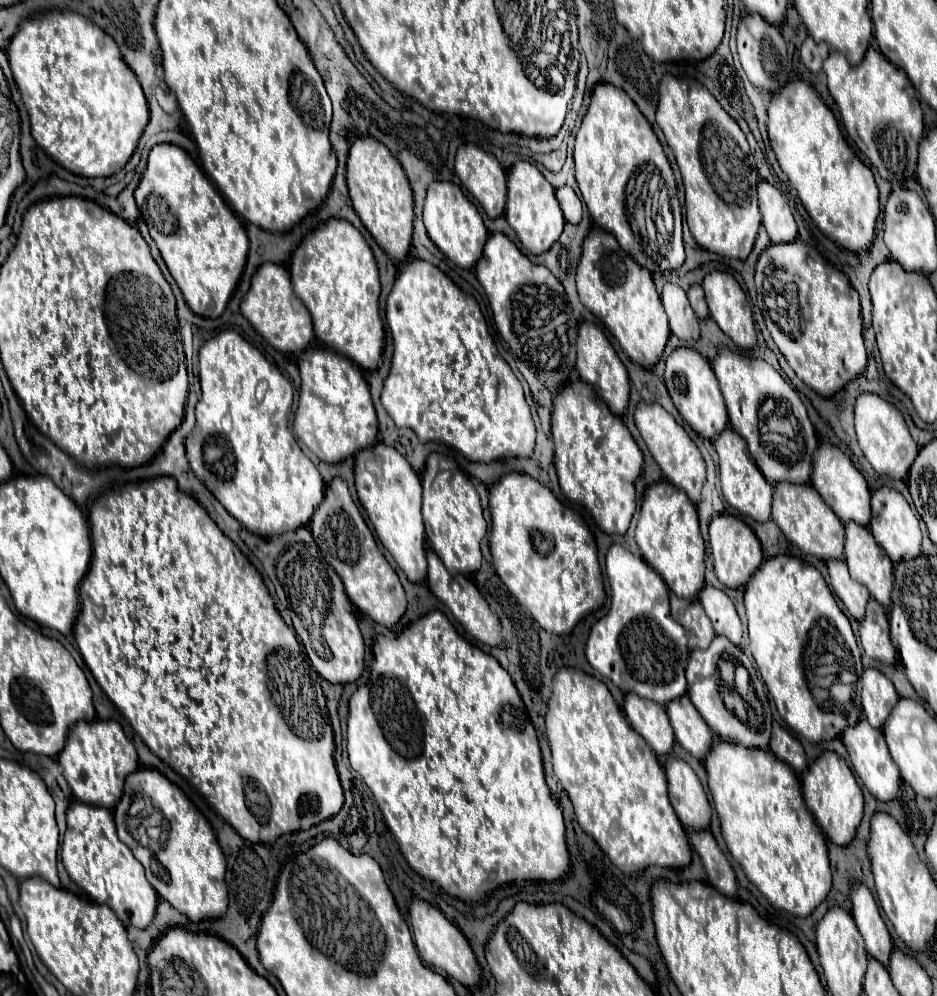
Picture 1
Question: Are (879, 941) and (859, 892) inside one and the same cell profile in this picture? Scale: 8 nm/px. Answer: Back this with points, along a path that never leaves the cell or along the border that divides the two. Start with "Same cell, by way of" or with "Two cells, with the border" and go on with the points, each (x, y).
Same cell, by way of (874, 917)

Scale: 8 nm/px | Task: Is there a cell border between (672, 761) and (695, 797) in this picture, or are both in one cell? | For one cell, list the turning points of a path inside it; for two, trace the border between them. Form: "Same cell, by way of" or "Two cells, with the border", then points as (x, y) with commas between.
Same cell, by way of (685, 770)

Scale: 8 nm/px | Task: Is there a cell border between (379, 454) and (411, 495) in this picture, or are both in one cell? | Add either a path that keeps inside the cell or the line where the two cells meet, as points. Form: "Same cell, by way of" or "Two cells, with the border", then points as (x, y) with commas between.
Same cell, by way of (398, 462)

